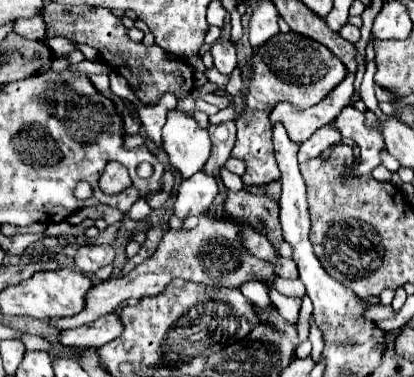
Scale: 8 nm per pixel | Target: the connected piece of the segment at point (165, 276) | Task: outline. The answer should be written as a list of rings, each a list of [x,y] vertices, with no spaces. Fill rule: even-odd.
[[[242,189],[238,193],[232,193],[232,191],[228,193],[224,209],[226,209],[226,217],[222,217],[222,219],[200,215],[200,223],[192,231],[182,231],[182,229],[166,231],[162,241],[158,243],[158,249],[144,263],[134,267],[124,277],[108,279],[108,281],[94,285],[88,291],[84,311],[80,311],[78,315],[72,315],[72,317],[64,317],[64,319],[52,319],[52,325],[60,327],[60,329],[74,329],[74,327],[86,325],[88,321],[94,321],[110,311],[116,311],[118,305],[122,305],[130,297],[142,299],[142,297],[158,295],[174,277],[204,283],[204,285],[216,285],[216,287],[240,287],[244,281],[258,281],[264,277],[272,277],[274,267],[252,257],[242,247],[236,227],[240,221],[248,221],[254,227],[258,227],[264,235],[268,235],[268,239],[274,243],[274,247],[278,247],[278,243],[282,241],[282,229],[280,229],[280,221],[278,221],[278,211],[280,211],[278,203],[266,195],[252,195],[250,191]]]

